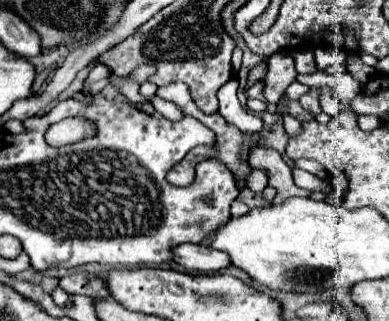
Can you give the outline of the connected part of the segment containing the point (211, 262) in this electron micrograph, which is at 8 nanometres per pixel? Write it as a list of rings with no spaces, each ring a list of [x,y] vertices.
[[[183,243],[179,247],[173,247],[171,255],[175,263],[183,265],[189,271],[209,273],[209,271],[225,269],[229,265],[229,257],[223,251],[211,249],[201,243]]]

